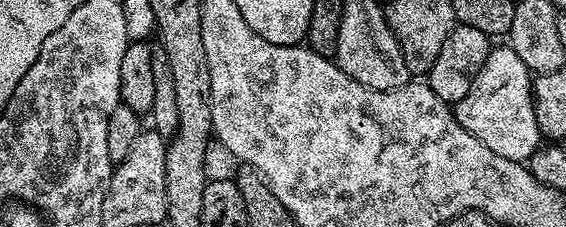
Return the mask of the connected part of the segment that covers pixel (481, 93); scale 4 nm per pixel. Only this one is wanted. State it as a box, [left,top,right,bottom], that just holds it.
[454,47,542,163]

